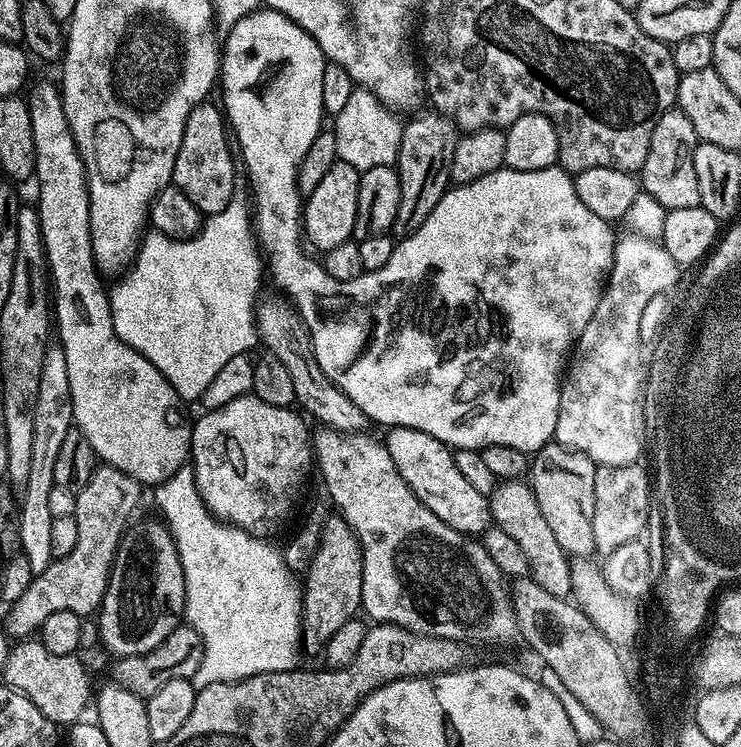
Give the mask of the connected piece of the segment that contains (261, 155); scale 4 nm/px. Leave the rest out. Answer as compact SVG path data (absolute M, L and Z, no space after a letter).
M255 10L244 16L226 34L222 44L222 63L219 65L219 83L224 83L223 111L234 133L234 140L241 144L244 164L258 188L259 219L273 226L288 226L301 219L302 198L296 189L296 171L300 168L310 142L322 131L320 119L326 113L322 106L322 70L326 63L324 51L314 38L288 16L275 10Z

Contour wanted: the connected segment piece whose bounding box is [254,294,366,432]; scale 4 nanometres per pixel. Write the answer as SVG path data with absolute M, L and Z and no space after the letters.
M283 295L257 299L254 305L254 323L259 339L271 355L277 356L294 378L297 401L309 400L308 412L321 425L337 428L340 432L358 432L366 424L364 412L322 370L312 347L312 334L298 311L297 305Z

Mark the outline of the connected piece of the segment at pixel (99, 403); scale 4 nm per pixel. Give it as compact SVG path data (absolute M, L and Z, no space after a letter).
M40 84L33 90L32 96L28 100L28 108L32 111L32 133L34 134L34 150L36 151L36 171L34 173L35 183L40 183L40 208L38 207L38 219L40 222L40 234L44 242L44 255L47 267L50 269L50 280L56 286L56 302L54 298L54 324L60 327L60 337L58 343L66 354L66 370L70 374L70 394L72 395L72 419L75 427L89 440L90 446L96 451L97 457L107 467L117 468L127 476L133 476L141 485L159 486L165 480L185 467L192 450L192 424L184 417L182 401L176 395L171 382L159 372L159 370L144 357L141 352L136 351L124 340L118 338L116 327L112 324L112 305L109 293L104 293L104 284L101 273L96 267L96 259L92 256L92 235L90 234L90 214L88 213L88 182L84 174L84 163L80 161L80 151L76 148L76 143L72 137L72 131L68 125L68 119L64 113L64 101L61 93L52 84Z

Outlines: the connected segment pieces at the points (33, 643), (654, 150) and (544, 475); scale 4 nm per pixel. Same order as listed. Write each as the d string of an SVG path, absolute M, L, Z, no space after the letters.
M24 638L13 643L2 666L3 683L15 692L21 692L52 724L71 726L81 719L88 704L88 672L79 655L50 654L36 638Z
M679 110L662 114L662 118L658 118L658 126L654 126L654 134L650 134L650 150L643 153L642 188L666 210L700 207L698 174L694 174L694 150L697 143L690 118L686 118L686 114Z
M549 442L535 453L530 460L530 487L538 506L542 510L542 518L546 518L550 530L554 530L554 538L558 538L558 546L573 557L591 557L596 552L594 542L594 506L596 505L596 477L597 463L586 454L576 452L564 444Z

